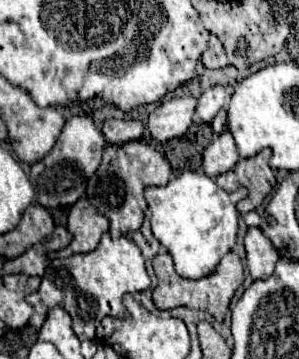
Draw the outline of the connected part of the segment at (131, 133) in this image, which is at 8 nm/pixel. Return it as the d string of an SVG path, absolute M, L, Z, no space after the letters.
M107 119L101 127L105 139L113 145L121 145L125 141L131 141L131 139L141 139L143 137L143 131L145 131L145 125L141 119L131 119L131 121L125 121L125 119Z

